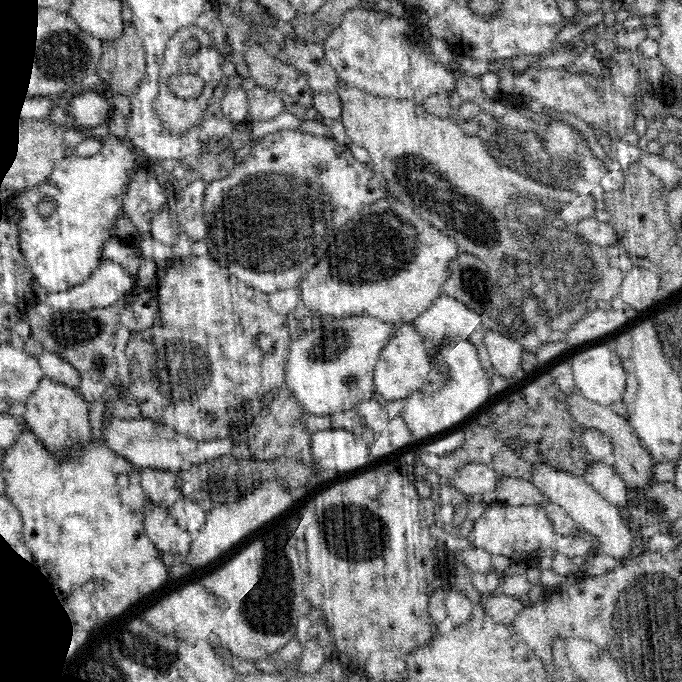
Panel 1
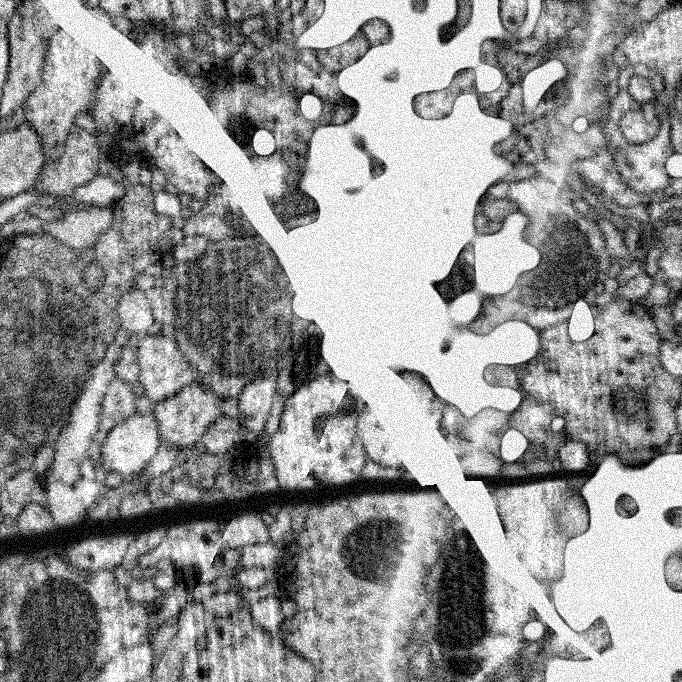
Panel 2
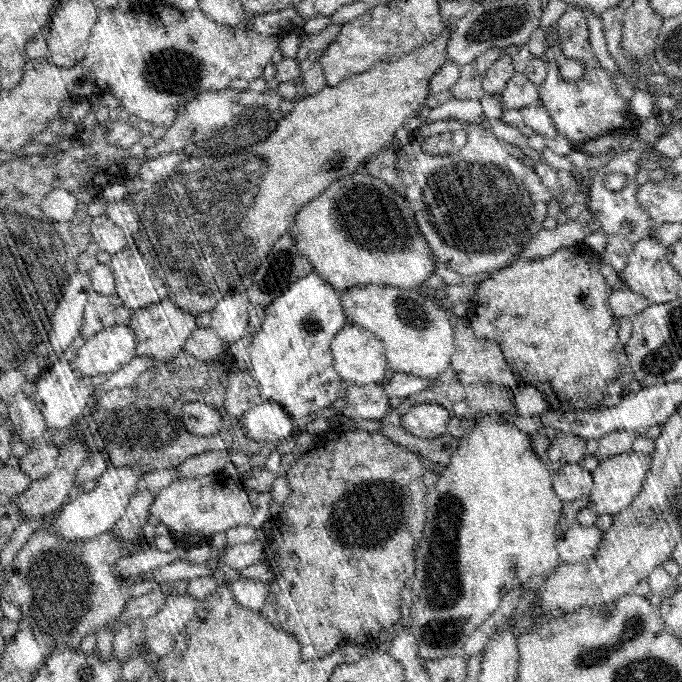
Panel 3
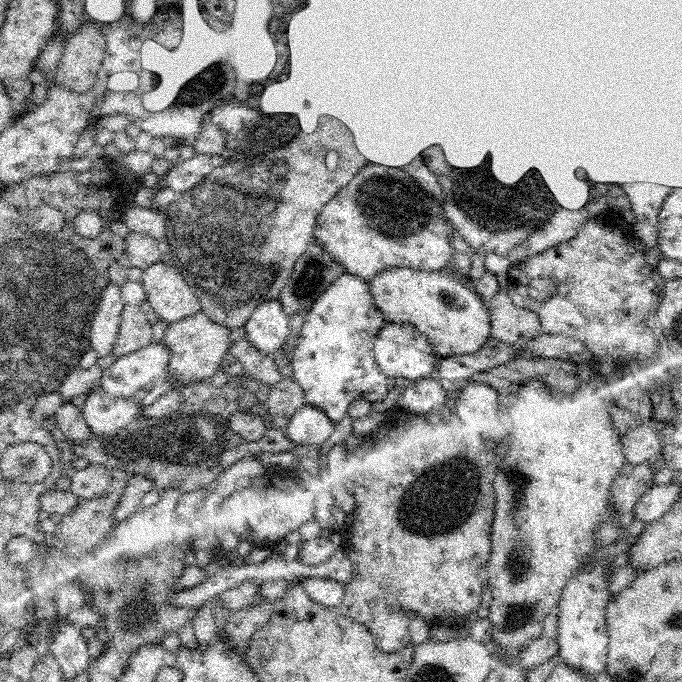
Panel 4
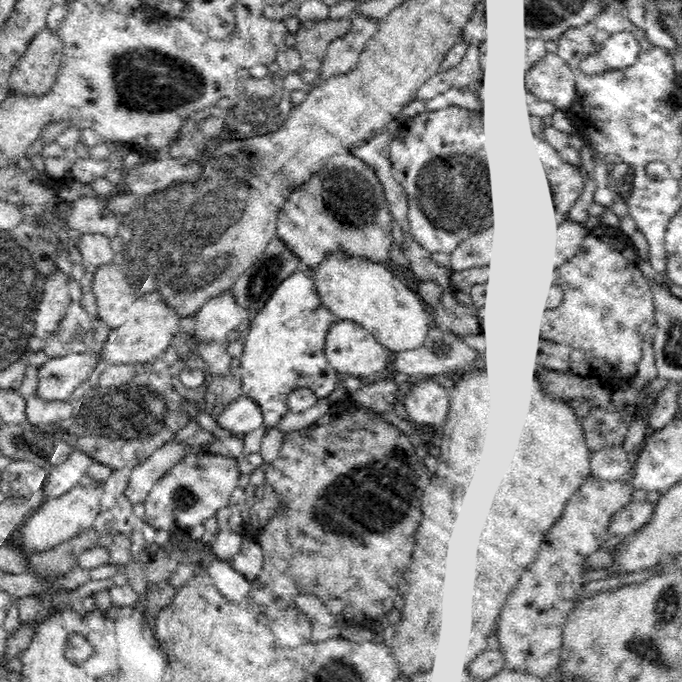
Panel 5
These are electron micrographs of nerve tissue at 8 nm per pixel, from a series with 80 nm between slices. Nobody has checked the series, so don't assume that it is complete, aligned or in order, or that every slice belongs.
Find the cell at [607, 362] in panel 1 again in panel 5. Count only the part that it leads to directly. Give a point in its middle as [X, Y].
[57, 379]

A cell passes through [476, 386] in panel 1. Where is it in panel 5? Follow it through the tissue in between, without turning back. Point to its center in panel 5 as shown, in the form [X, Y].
[284, 351]

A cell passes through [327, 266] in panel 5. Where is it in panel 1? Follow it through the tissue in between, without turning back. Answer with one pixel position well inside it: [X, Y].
[327, 372]

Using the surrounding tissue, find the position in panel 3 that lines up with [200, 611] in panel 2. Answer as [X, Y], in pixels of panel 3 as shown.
[185, 592]

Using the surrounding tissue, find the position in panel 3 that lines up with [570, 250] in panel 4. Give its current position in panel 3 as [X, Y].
[538, 276]

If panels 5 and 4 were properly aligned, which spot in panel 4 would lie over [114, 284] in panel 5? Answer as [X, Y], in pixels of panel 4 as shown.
[167, 281]

